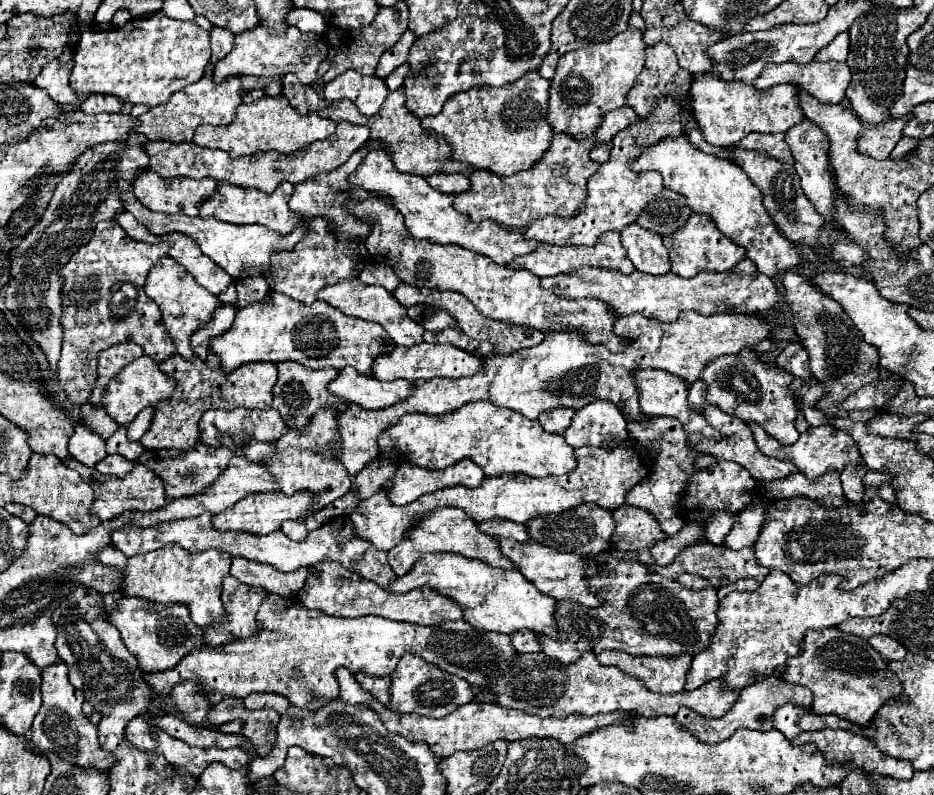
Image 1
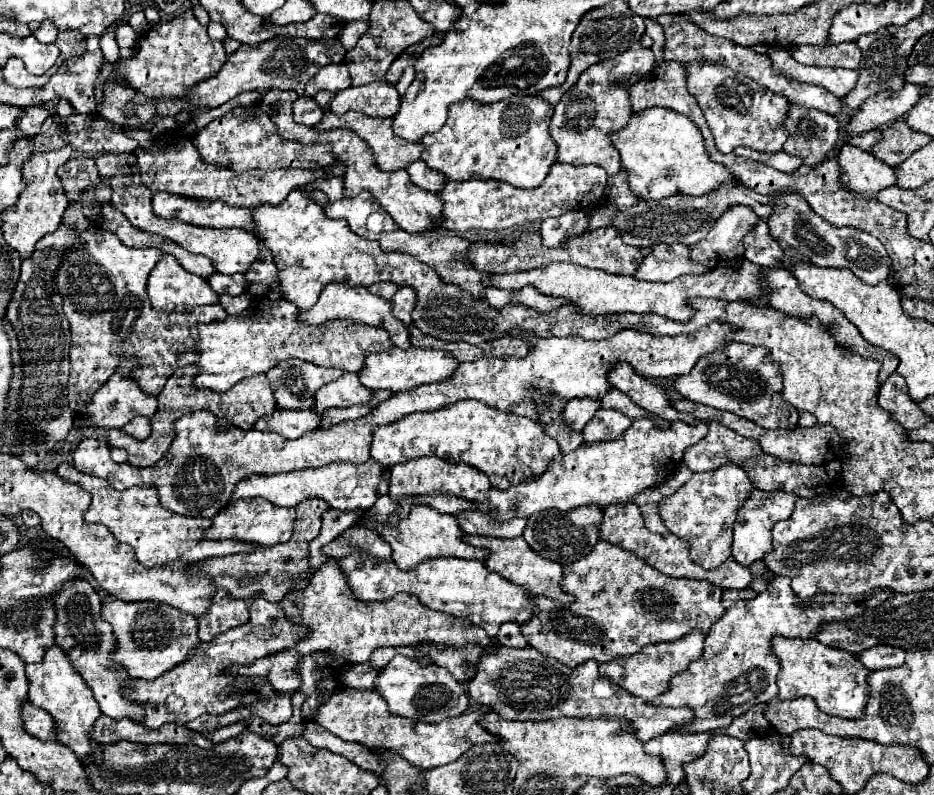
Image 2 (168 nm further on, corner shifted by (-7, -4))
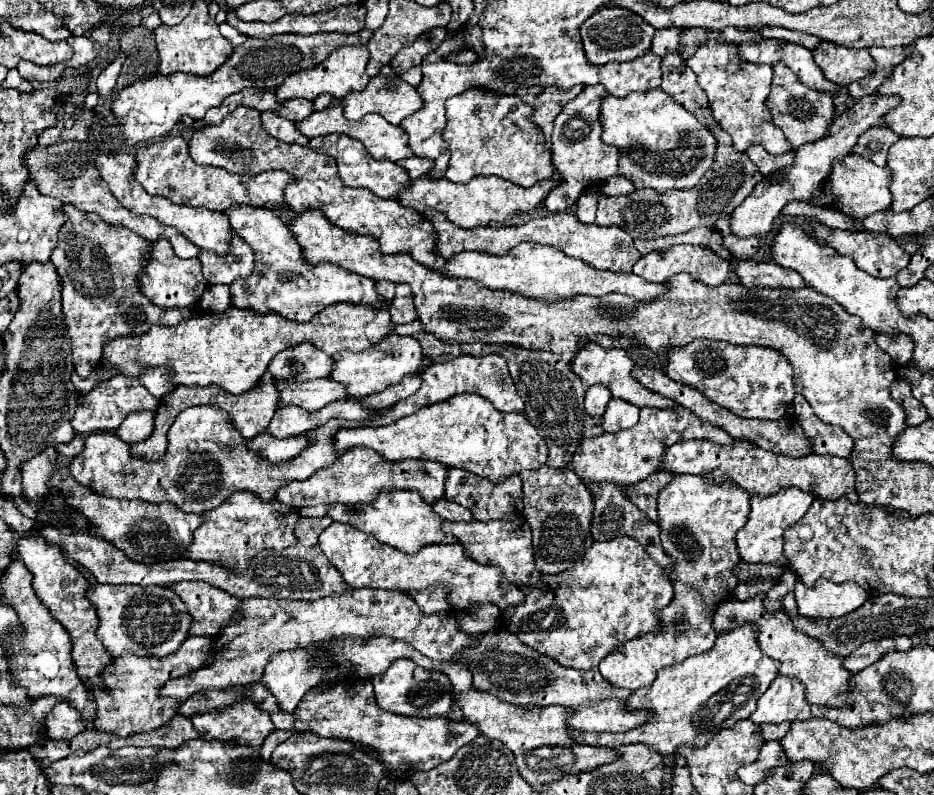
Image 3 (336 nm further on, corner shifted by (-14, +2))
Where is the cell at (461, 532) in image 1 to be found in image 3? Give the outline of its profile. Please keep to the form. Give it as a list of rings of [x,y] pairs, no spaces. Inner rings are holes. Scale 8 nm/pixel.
[[[391,491],[391,493],[381,493],[373,503],[369,505],[341,505],[335,503],[329,507],[327,513],[333,521],[349,523],[351,527],[375,535],[381,543],[391,545],[407,555],[413,555],[421,551],[425,545],[433,543],[459,543],[457,537],[451,537],[441,531],[443,519],[433,511],[433,505],[425,503],[419,493],[413,491]]]

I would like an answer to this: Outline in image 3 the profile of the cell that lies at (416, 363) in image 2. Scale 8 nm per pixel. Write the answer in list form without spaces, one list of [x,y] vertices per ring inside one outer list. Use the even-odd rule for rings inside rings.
[[[391,333],[391,337],[387,341],[381,341],[379,345],[375,345],[367,351],[337,353],[333,357],[333,361],[335,361],[335,369],[331,373],[331,379],[345,383],[347,393],[353,399],[383,391],[391,385],[397,385],[405,375],[419,375],[425,369],[425,355],[421,351],[419,341],[415,341],[413,337],[399,337],[395,333]]]

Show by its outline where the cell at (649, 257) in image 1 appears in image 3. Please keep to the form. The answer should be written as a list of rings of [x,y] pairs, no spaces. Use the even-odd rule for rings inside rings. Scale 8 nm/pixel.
[[[673,245],[671,249],[665,251],[651,251],[647,255],[643,255],[635,265],[633,265],[633,273],[643,277],[645,281],[655,281],[655,283],[663,283],[667,279],[671,279],[677,273],[689,273],[695,281],[701,281],[705,285],[721,285],[727,279],[727,271],[731,267],[731,261],[719,257],[713,249],[705,249],[699,245]]]

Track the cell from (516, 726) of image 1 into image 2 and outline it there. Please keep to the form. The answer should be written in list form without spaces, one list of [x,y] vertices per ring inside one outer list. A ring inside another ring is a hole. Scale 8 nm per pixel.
[[[344,687],[338,689],[326,703],[322,703],[310,721],[318,723],[320,727],[324,727],[326,731],[330,731],[332,735],[344,741],[360,743],[372,751],[392,751],[420,769],[432,769],[452,763],[474,745],[496,741],[496,737],[490,735],[478,723],[482,715],[484,713],[464,713],[460,717],[452,717],[442,723],[422,723],[422,721],[412,723],[412,719],[388,713],[386,701],[374,689],[358,691]]]

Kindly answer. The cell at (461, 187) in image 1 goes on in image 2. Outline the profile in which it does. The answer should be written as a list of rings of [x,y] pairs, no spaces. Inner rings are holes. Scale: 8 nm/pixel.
[[[422,159],[414,161],[406,171],[408,171],[410,181],[412,181],[414,185],[418,185],[418,187],[422,187],[422,189],[426,189],[426,191],[432,191],[432,193],[434,193],[434,191],[440,191],[442,185],[446,183],[444,175],[438,173],[438,171],[434,171],[434,169],[430,169]]]

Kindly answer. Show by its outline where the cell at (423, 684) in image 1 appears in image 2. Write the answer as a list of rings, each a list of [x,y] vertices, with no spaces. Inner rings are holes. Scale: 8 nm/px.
[[[396,655],[384,671],[378,673],[374,681],[374,689],[382,699],[388,703],[388,711],[398,717],[408,717],[424,723],[440,723],[448,717],[458,717],[468,709],[468,695],[464,687],[442,667],[428,665],[422,667],[420,663]]]

